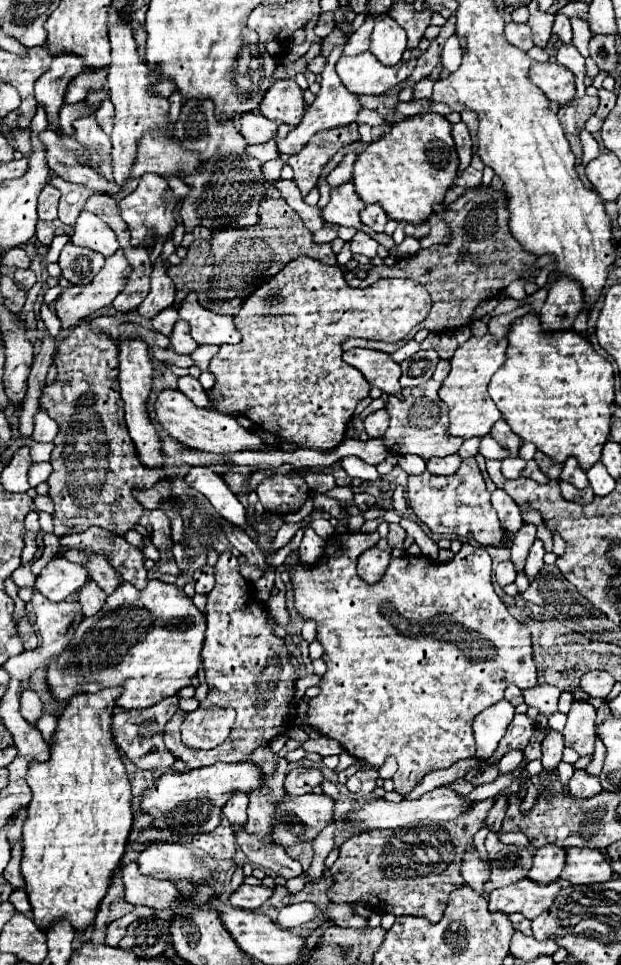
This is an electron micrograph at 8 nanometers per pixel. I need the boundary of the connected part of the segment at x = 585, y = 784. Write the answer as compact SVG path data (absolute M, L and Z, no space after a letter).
M574 771L574 777L570 779L570 795L578 799L588 799L598 795L600 791L602 791L602 785L598 777L588 775L586 771Z

